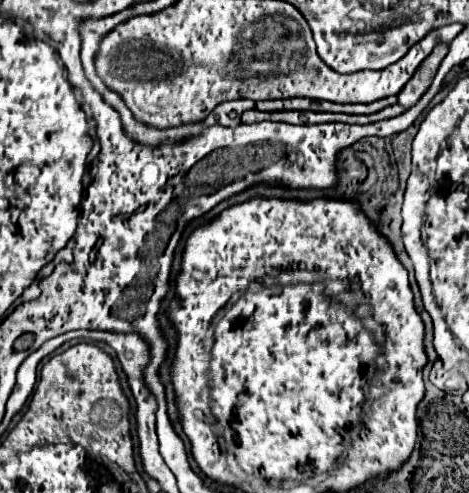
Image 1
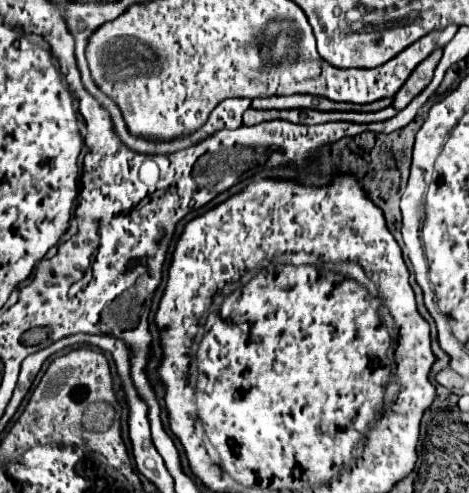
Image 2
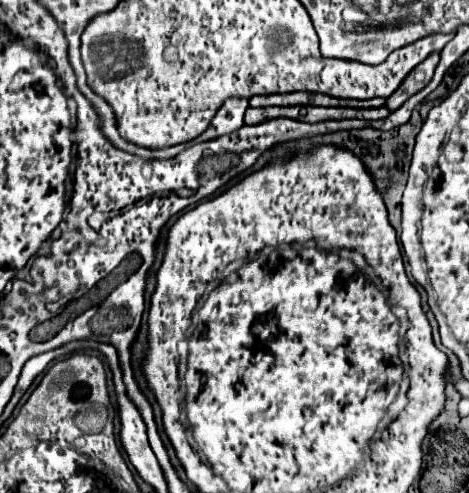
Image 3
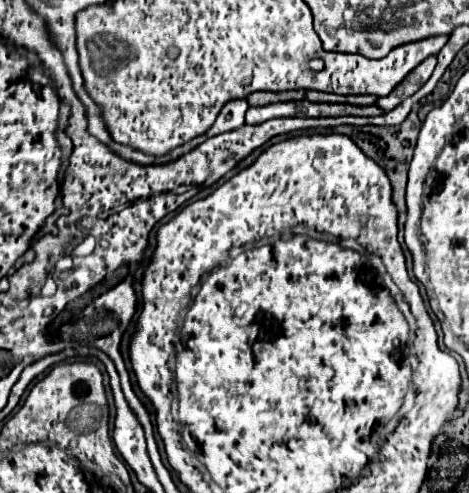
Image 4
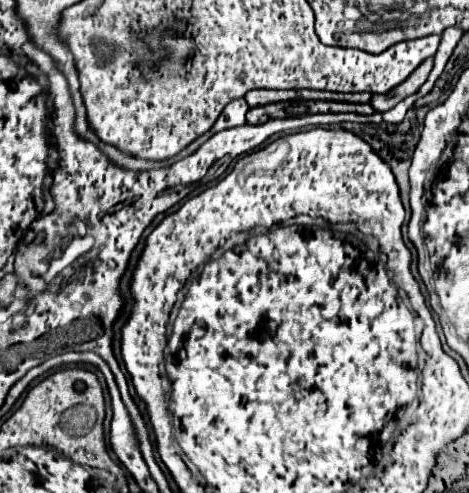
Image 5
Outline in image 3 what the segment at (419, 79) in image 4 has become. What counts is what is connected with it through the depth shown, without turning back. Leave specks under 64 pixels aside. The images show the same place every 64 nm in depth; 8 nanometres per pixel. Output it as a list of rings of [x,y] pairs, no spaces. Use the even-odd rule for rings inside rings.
[[[432,52],[432,56],[428,56],[424,62],[420,62],[404,78],[404,84],[400,84],[400,88],[390,98],[386,98],[386,108],[392,112],[392,110],[400,108],[410,96],[414,96],[416,92],[420,92],[432,80],[432,74],[434,74],[434,68],[436,68],[438,60],[440,60],[440,54],[438,52]]]

